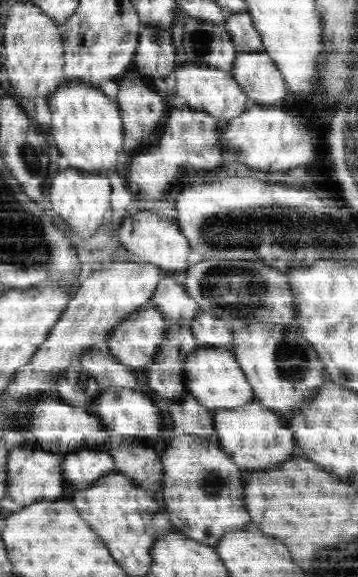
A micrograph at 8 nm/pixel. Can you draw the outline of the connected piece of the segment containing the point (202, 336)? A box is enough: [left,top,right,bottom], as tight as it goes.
[191,312,232,350]

